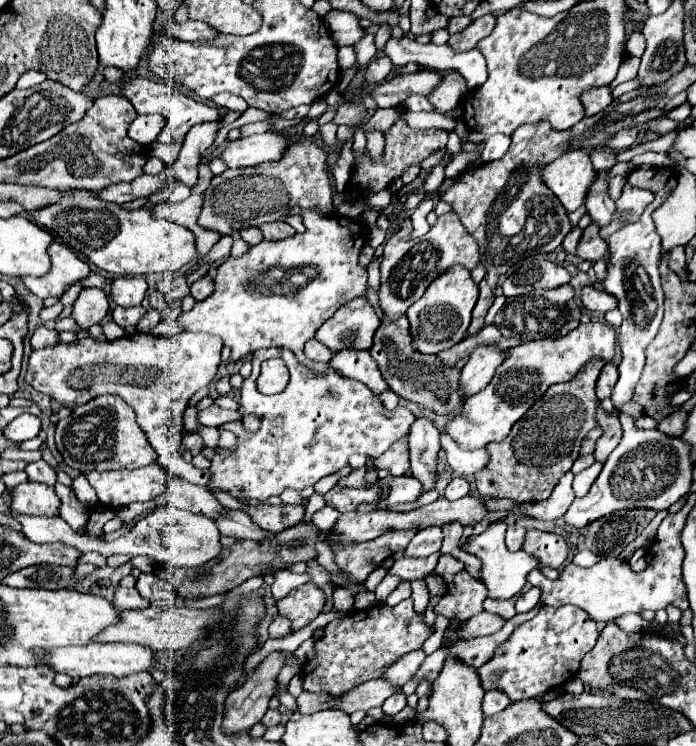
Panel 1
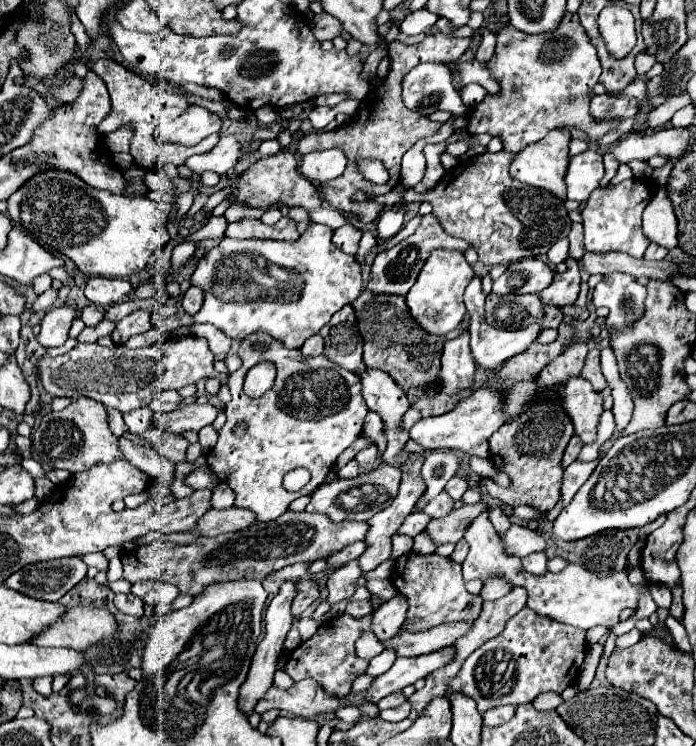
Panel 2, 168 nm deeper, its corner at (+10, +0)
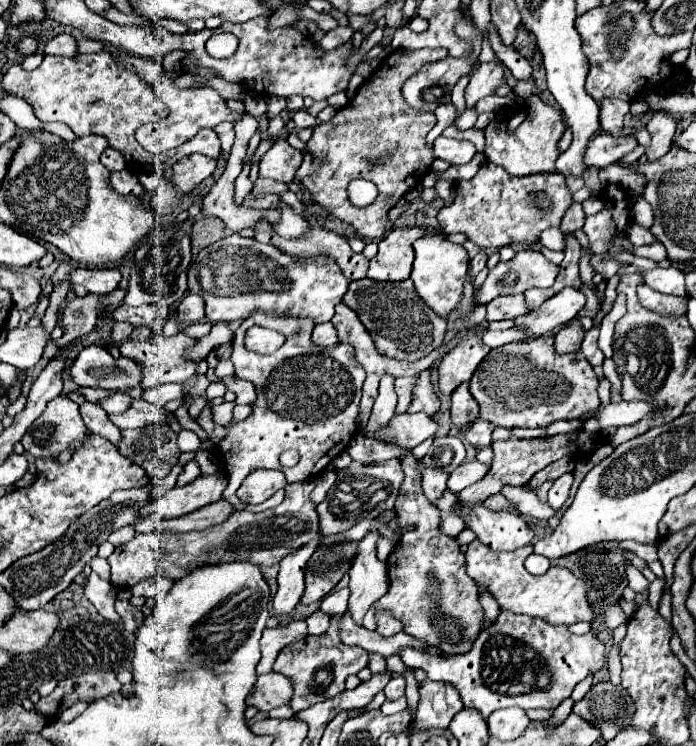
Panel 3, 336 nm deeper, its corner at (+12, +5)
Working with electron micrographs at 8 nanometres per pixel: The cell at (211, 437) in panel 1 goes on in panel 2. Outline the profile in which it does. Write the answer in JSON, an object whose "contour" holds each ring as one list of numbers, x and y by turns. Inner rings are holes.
{"contour":[[146,406,140,410,132,410,128,414,124,412,122,418,130,432,146,432,148,428,152,428,152,414,154,414,154,410,150,406]]}

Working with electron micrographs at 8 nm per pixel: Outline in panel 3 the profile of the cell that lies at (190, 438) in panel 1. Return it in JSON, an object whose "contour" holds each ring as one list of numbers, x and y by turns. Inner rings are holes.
{"contour":[[164,423,122,431,122,443,118,449,124,457,130,457,144,467,150,479,164,479,180,457,176,433]]}

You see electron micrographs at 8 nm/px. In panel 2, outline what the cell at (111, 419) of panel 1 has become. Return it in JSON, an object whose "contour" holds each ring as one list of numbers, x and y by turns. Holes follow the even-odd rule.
{"contour":[[78,398,60,412,48,412,36,420,32,430,32,450,48,468,64,468,70,474,88,470,96,464,110,464,122,458,116,436,108,428,106,410,90,398]]}

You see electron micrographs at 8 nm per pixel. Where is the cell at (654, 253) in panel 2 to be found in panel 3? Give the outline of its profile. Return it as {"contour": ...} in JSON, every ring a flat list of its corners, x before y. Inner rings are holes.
{"contour":[[632,223,632,227,628,227,628,239,630,239,632,245,636,245,636,247,656,243,656,237,654,237,650,231,644,231,642,227,636,227,636,223]]}

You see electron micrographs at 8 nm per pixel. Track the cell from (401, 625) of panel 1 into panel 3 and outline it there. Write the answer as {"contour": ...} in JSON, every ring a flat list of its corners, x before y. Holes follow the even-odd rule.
{"contour":[[332,615,330,617,330,627,328,627,326,633,306,635,304,639,300,639,300,641,296,641,292,645,286,645,280,651,280,655,278,655,276,663,274,663,274,671,284,673,294,681,296,695,292,697,290,707,294,711,302,711,302,709,308,709,308,707,312,707,312,705,316,705,316,703,320,703,324,699,330,699,330,697,338,695,340,691,344,691,346,677,358,673,366,665,368,665,368,659,366,659,364,649,348,647,348,645,344,645,340,641,340,615],[322,667,328,667,330,675,332,675,332,681,326,687,320,685,320,677,318,677]]}

